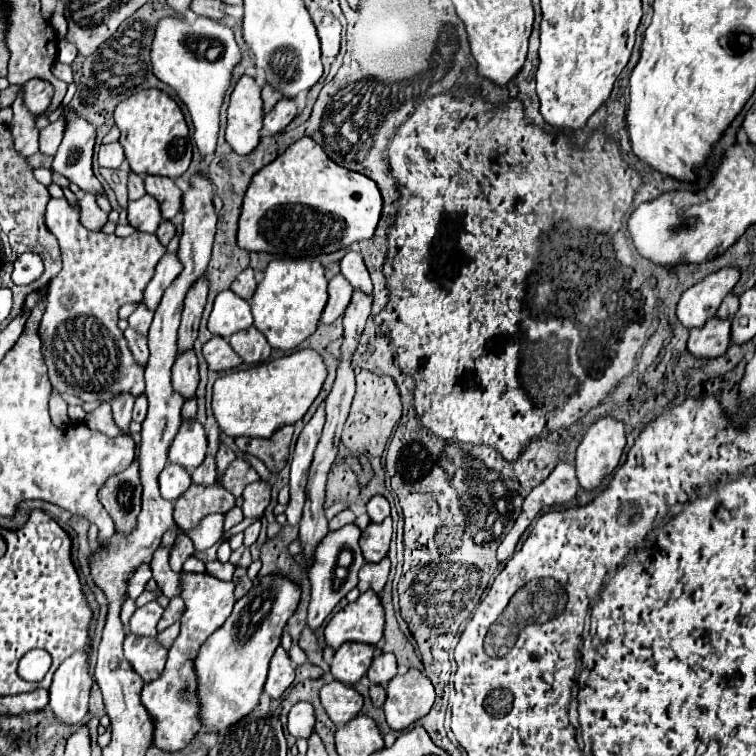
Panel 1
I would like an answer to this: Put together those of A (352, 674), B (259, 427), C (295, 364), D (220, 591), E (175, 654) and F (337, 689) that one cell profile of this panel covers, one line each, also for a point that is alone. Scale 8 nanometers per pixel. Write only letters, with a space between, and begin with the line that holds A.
A
B C
D E
F

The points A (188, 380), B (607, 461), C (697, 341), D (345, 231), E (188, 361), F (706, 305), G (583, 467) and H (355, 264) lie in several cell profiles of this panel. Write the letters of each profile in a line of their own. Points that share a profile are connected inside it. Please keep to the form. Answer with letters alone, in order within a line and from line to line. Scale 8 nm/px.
A E
B G
C
D
F
H

